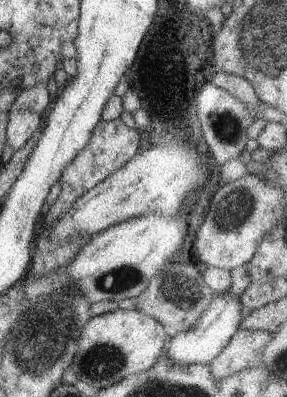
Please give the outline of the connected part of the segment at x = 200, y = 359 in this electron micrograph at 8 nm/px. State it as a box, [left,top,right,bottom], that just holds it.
[167,290,244,368]

